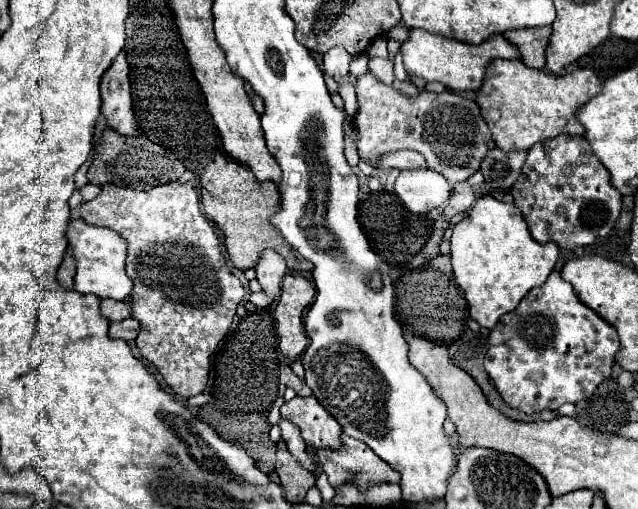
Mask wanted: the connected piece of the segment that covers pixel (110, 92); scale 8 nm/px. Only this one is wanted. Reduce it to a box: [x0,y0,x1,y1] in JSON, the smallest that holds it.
[100,51,142,137]

